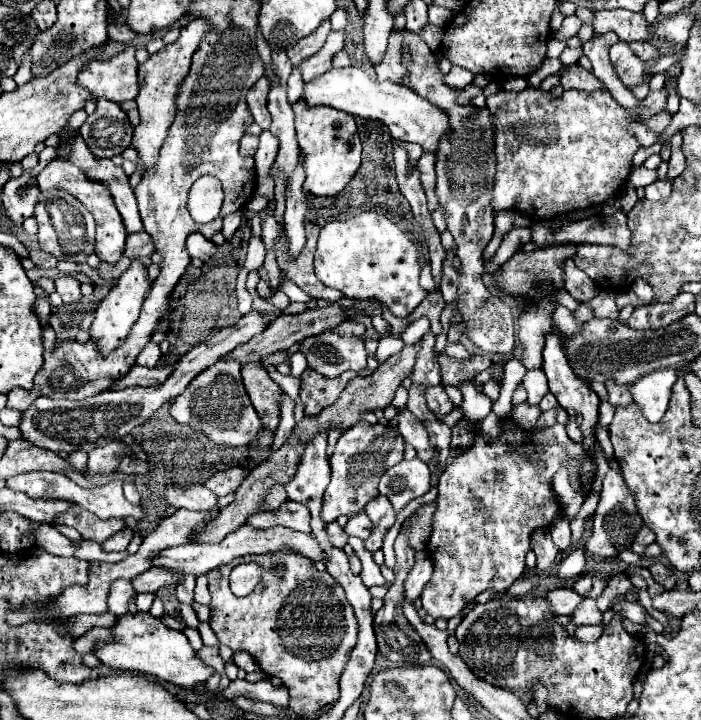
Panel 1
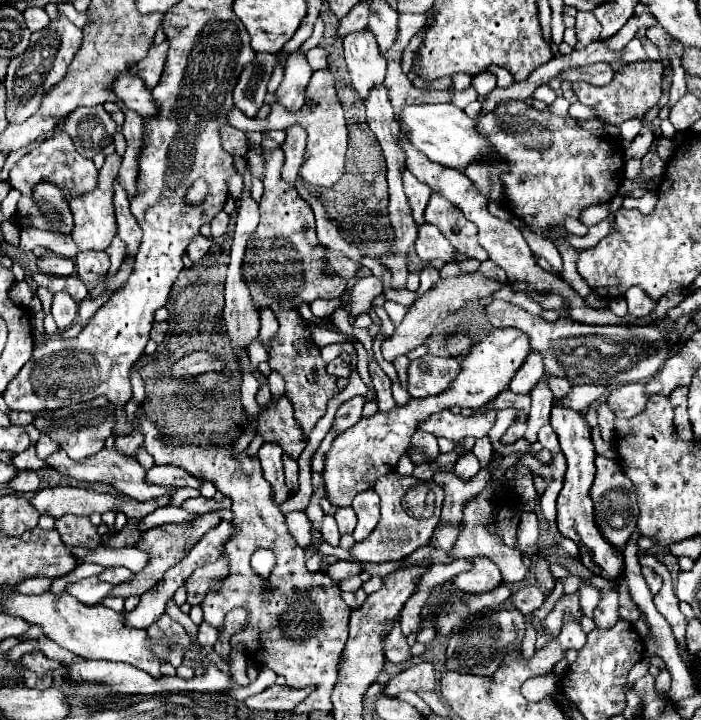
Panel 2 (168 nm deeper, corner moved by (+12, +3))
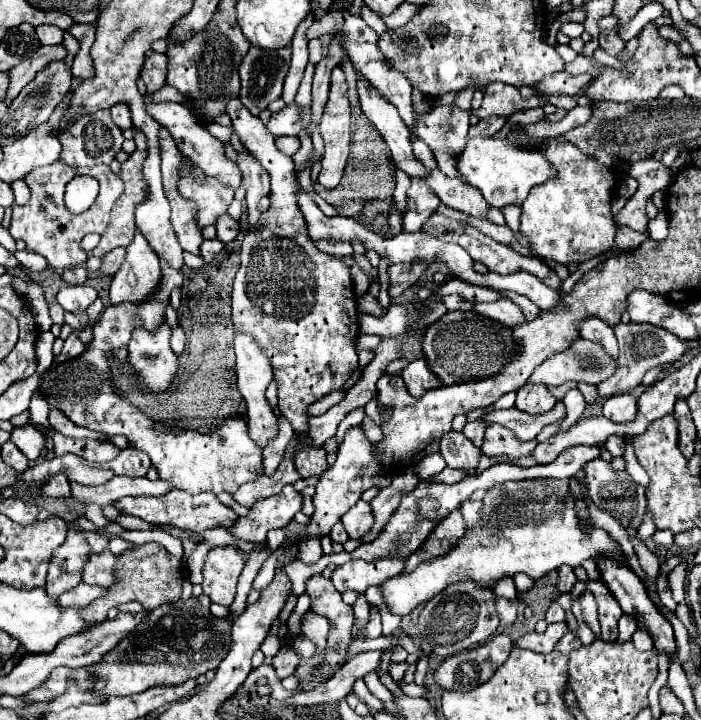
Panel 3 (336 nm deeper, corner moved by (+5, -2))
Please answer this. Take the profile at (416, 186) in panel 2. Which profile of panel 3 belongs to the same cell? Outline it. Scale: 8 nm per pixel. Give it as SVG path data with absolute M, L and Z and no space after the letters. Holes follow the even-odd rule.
M411 178L411 186L407 190L407 206L403 214L403 230L421 230L421 226L437 210L439 204L439 196L427 186L427 182L423 182L423 178Z

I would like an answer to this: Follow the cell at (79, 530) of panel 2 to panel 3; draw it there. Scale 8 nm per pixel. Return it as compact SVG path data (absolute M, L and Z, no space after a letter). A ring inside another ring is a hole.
M69 530L67 540L63 546L59 546L51 558L51 566L47 572L47 596L57 598L65 590L75 588L81 582L81 572L83 566L87 564L87 554L89 554L89 544L83 538L83 534L77 534Z

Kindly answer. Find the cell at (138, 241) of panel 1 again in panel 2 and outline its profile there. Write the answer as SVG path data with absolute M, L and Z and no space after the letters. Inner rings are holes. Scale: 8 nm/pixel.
M116 235L114 241L110 243L110 247L106 249L106 253L108 253L110 261L112 261L112 265L110 265L110 273L116 273L116 271L120 269L122 259L126 257L126 245L124 245L124 241L120 241L120 237Z

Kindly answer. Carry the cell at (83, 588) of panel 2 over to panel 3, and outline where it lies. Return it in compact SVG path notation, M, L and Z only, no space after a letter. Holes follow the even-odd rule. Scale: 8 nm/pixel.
M77 584L73 590L67 590L65 594L61 594L57 598L59 606L63 608L71 608L71 606L87 606L91 604L95 598L101 598L107 590L101 588L101 586L91 586L91 584Z

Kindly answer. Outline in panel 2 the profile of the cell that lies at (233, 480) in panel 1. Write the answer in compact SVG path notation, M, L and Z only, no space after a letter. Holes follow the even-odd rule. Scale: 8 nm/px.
M154 465L154 467L146 473L146 481L148 481L148 483L158 483L158 485L194 487L194 489L200 489L200 485L202 485L202 481L200 481L198 477L192 477L192 475L186 473L184 469L172 467L172 465L166 465L166 467Z

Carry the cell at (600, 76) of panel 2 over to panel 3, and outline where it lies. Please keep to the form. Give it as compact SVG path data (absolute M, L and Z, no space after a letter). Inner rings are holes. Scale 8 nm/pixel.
M559 72L559 74L551 74L547 78L543 78L543 82L539 82L539 86L535 86L535 90L539 94L569 94L575 96L579 94L593 78L589 74L581 74L581 76L571 76L567 72Z

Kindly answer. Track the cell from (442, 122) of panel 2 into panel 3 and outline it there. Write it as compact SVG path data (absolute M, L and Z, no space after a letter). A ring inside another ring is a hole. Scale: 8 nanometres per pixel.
M507 138L467 140L465 152L457 158L457 168L469 180L469 184L475 186L483 194L483 198L495 208L503 208L507 204L521 206L533 186L555 180L555 168L547 162L547 158L543 158L541 152L519 148L517 144L507 142Z

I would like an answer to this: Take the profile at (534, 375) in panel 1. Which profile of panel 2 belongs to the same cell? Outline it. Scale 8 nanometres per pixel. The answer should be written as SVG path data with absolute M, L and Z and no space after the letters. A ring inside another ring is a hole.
M507 408L500 410L497 413L496 423L488 433L494 451L497 451L502 446L500 439L508 427L510 427L510 425L515 422L517 412L518 410L515 408Z

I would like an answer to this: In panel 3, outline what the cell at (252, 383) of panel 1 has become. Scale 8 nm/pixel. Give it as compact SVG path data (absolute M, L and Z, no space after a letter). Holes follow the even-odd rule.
M303 446L295 456L295 466L301 478L319 476L327 470L327 454L323 448L307 448Z

